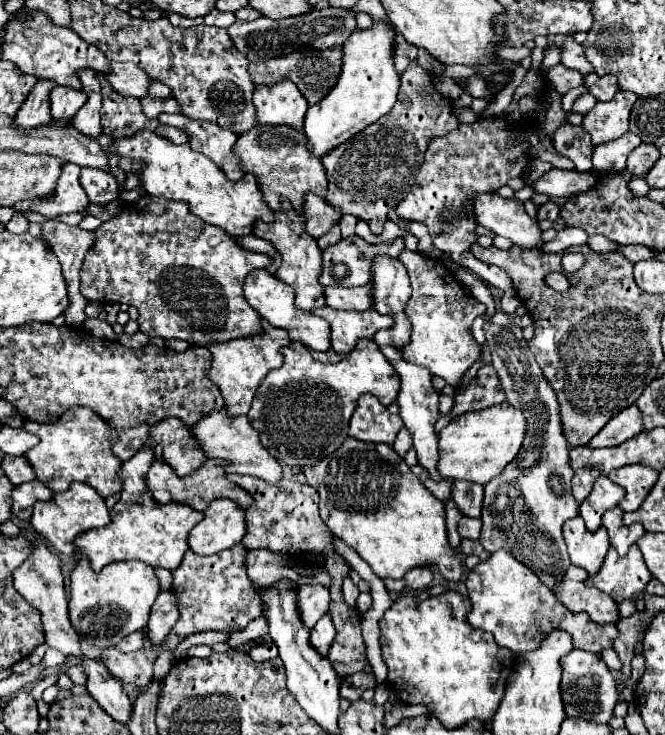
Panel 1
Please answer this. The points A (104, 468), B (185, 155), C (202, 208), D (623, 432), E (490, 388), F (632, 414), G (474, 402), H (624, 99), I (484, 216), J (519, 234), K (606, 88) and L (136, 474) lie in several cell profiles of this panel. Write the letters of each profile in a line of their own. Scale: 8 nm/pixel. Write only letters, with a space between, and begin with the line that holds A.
A
B C
D F
E G
H
I J
K
L

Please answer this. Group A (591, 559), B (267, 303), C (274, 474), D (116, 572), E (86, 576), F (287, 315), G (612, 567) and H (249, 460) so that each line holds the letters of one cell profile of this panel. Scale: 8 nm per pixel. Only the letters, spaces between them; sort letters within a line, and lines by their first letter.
A
B F
C H
D E
G

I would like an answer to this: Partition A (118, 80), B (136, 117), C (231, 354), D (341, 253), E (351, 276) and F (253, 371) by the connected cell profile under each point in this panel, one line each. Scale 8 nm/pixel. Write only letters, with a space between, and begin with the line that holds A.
A
B
C F
D E

